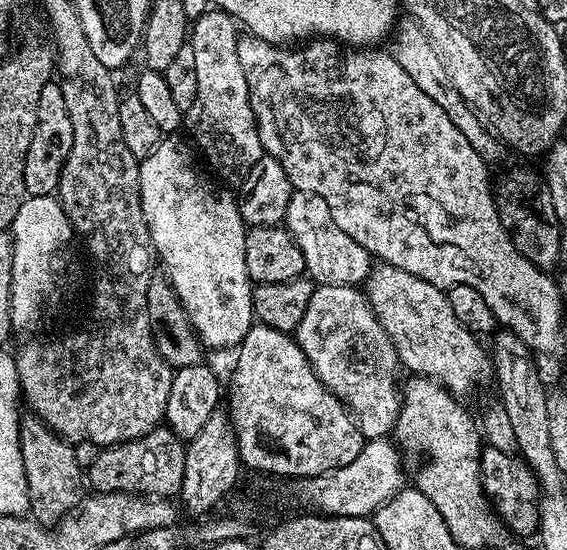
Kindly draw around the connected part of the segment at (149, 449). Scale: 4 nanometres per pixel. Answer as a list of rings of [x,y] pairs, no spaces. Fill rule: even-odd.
[[[158,427],[118,445],[102,448],[98,459],[87,469],[87,485],[98,493],[135,493],[142,497],[164,497],[173,499],[180,494],[183,487],[183,465],[185,463],[186,442],[176,437],[168,427]]]

